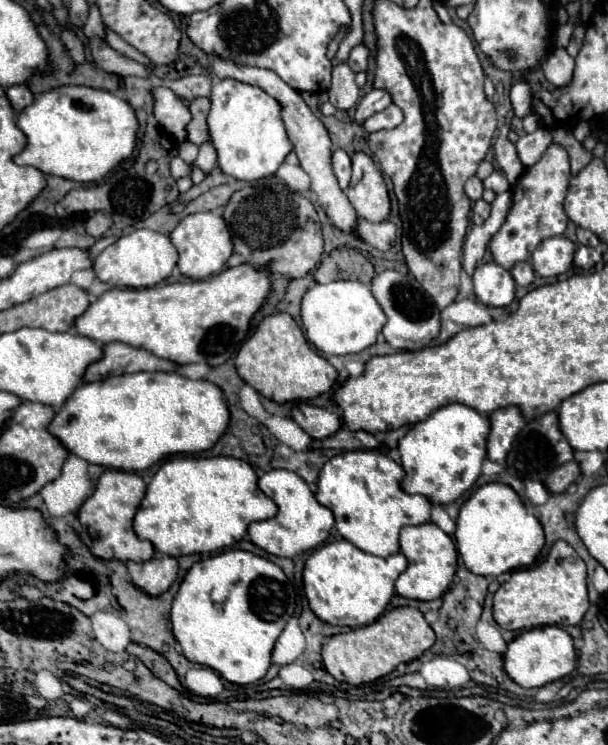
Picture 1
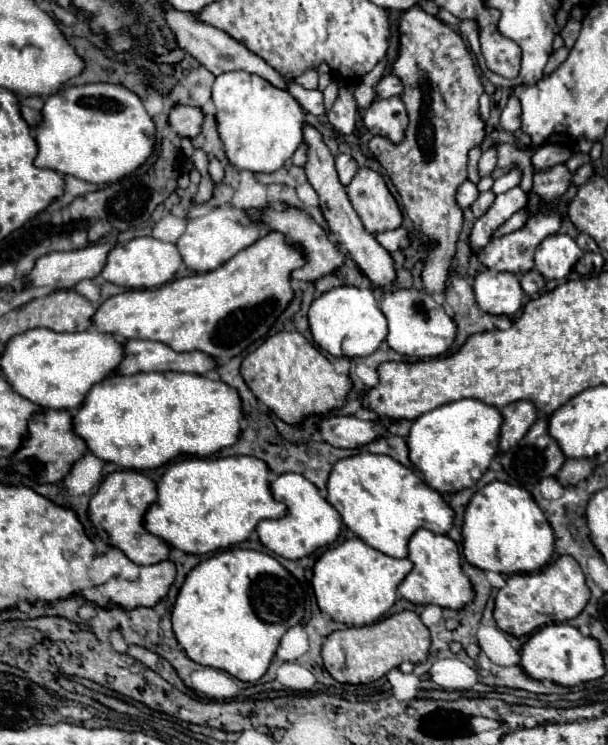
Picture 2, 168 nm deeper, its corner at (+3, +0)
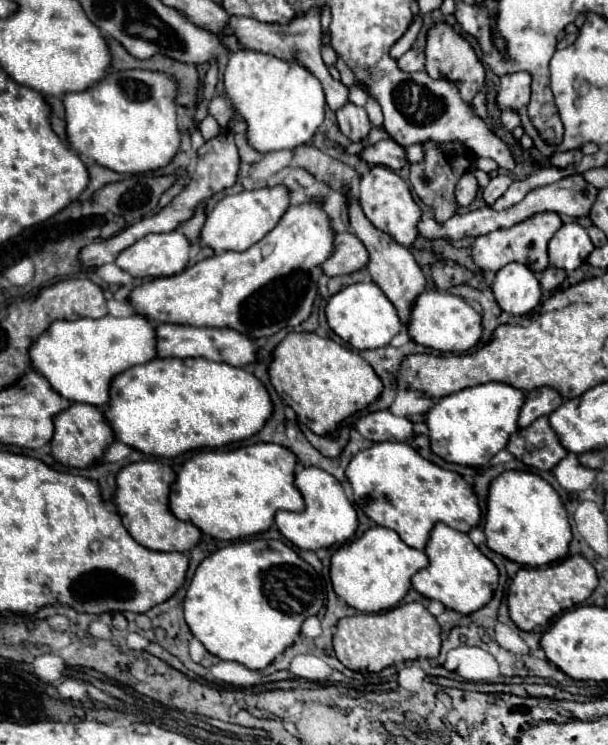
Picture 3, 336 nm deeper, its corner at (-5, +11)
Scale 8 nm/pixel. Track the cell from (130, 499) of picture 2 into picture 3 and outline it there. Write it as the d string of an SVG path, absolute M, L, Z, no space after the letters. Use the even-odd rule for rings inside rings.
M138 461L126 465L116 477L116 505L128 533L152 551L190 551L202 537L202 531L172 515L168 505L170 485L176 481L172 467L158 461Z

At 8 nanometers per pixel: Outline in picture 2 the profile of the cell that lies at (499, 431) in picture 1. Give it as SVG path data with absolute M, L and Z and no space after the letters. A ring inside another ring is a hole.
M520 400L504 406L500 410L504 422L500 428L500 444L498 444L498 454L510 450L534 424L536 420L536 408L532 406L530 400Z

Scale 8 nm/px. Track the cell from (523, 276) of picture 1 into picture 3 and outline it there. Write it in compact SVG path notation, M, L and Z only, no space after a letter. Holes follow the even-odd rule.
M552 265L540 275L540 285L546 291L556 291L564 281L566 281L566 271L558 269L558 267L552 267Z

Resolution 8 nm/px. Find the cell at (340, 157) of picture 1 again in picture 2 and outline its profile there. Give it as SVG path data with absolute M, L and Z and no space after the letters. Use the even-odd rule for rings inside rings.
M338 154L338 156L336 156L336 170L338 170L340 182L342 182L344 186L348 186L350 180L352 180L352 176L354 176L356 170L358 170L358 164L356 164L356 160L354 160L350 154Z

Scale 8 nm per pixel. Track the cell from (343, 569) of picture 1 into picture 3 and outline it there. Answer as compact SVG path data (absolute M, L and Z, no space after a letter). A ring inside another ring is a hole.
M372 527L360 539L342 545L332 555L330 579L338 597L342 597L350 607L364 613L378 613L396 607L408 589L414 573L428 565L424 551L408 547L400 535L388 527Z

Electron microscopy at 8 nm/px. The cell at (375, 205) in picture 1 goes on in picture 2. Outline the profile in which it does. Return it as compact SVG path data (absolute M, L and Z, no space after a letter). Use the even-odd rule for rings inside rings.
M366 166L358 168L352 182L346 186L346 192L370 234L394 230L402 224L400 208L378 172Z

